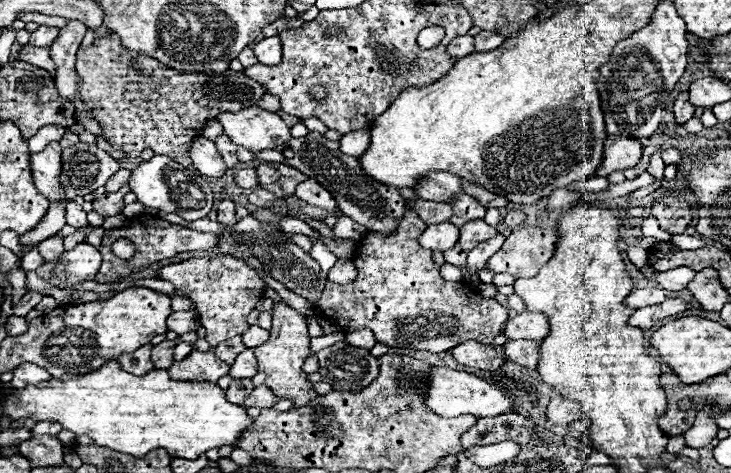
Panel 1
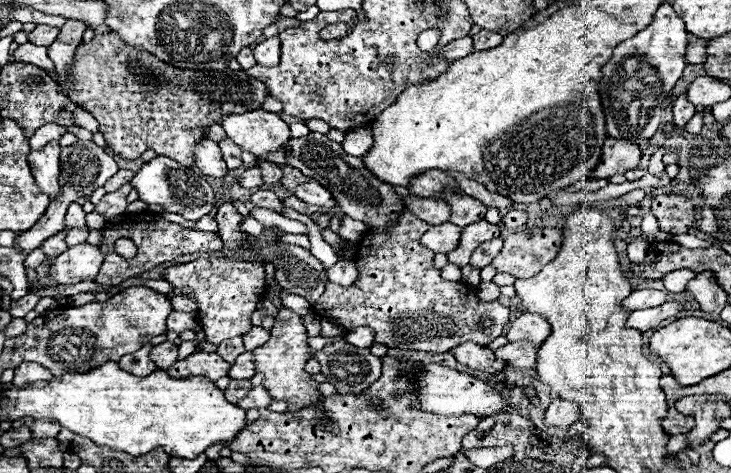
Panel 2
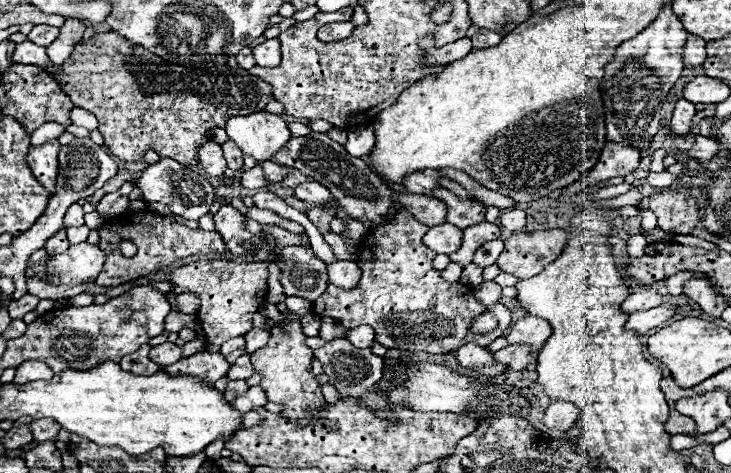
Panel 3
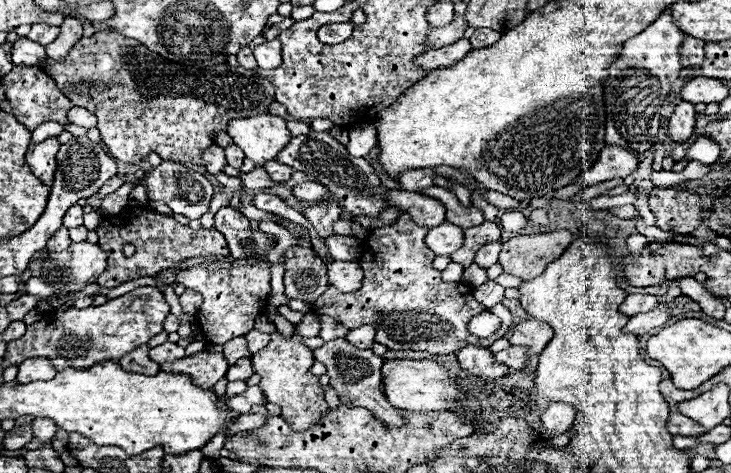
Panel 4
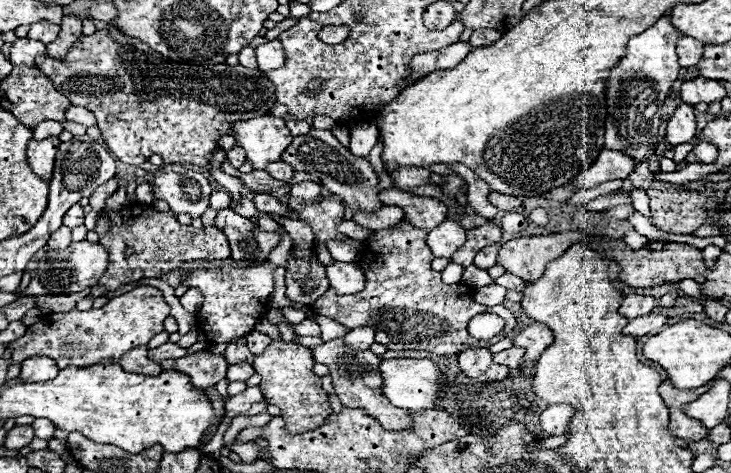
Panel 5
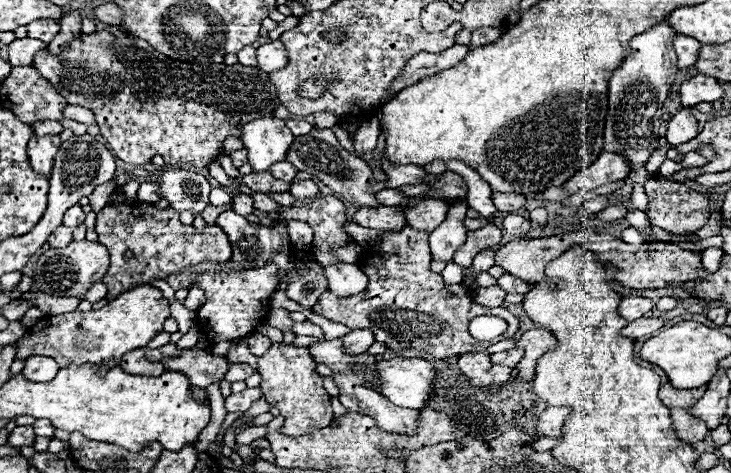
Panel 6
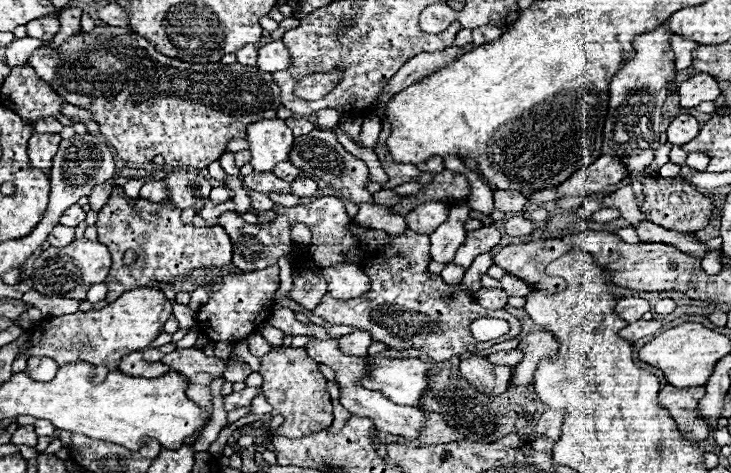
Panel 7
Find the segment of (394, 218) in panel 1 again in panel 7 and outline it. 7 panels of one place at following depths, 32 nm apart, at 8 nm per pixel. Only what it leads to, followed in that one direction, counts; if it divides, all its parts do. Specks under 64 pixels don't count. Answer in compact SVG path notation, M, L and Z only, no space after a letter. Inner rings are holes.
M312 130L304 136L298 136L290 150L290 162L298 168L302 168L306 174L320 176L324 182L328 182L332 188L340 190L342 196L352 200L354 204L362 202L374 202L372 194L364 188L364 182L368 180L368 166L354 158L350 152L342 148L342 144L336 140L336 134L330 130Z

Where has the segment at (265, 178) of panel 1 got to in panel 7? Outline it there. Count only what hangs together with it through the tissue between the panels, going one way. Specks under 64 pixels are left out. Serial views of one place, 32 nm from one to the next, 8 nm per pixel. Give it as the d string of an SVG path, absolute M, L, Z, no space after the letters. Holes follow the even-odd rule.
M280 162L276 168L274 168L274 174L286 182L294 182L298 178L298 174L302 174L302 170L298 166L294 166L292 162Z

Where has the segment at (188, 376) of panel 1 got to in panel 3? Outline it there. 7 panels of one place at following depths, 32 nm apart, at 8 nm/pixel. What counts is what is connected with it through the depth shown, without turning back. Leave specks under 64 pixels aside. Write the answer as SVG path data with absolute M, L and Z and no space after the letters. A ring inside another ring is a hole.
M198 352L188 358L182 358L170 366L164 366L162 370L172 376L194 376L206 384L214 384L218 378L226 376L226 370L230 364L226 358L218 352Z

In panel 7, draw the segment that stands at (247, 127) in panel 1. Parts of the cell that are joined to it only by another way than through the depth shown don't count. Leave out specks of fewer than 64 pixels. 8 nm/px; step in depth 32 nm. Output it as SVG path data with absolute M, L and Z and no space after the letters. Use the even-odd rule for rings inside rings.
M258 120L246 128L246 140L250 142L252 168L256 172L272 172L278 162L290 158L294 134L284 120Z

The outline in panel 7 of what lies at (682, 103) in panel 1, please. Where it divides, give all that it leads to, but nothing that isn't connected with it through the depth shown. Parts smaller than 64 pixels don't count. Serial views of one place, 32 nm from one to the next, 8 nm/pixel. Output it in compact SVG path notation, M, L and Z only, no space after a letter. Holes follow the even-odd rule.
M680 114L672 120L672 124L666 130L668 142L672 142L674 146L682 146L682 144L690 142L692 138L696 138L698 130L700 130L700 124L696 122L696 118L692 118L688 114Z

